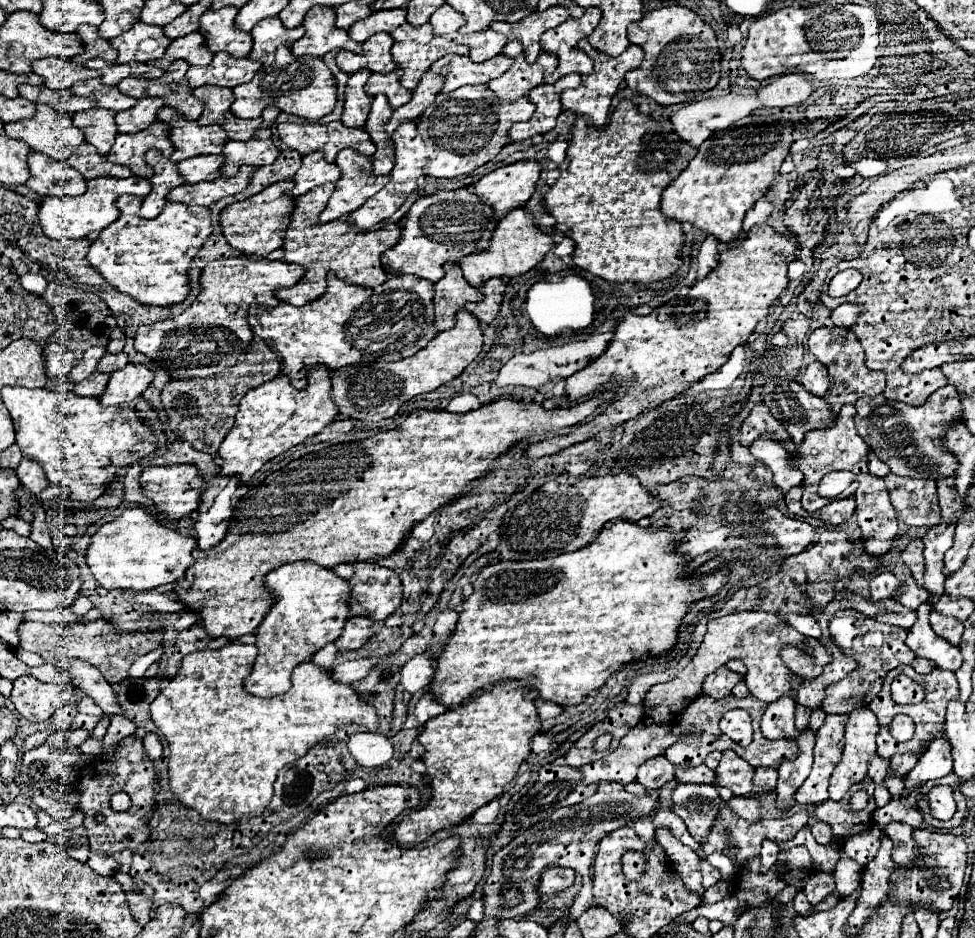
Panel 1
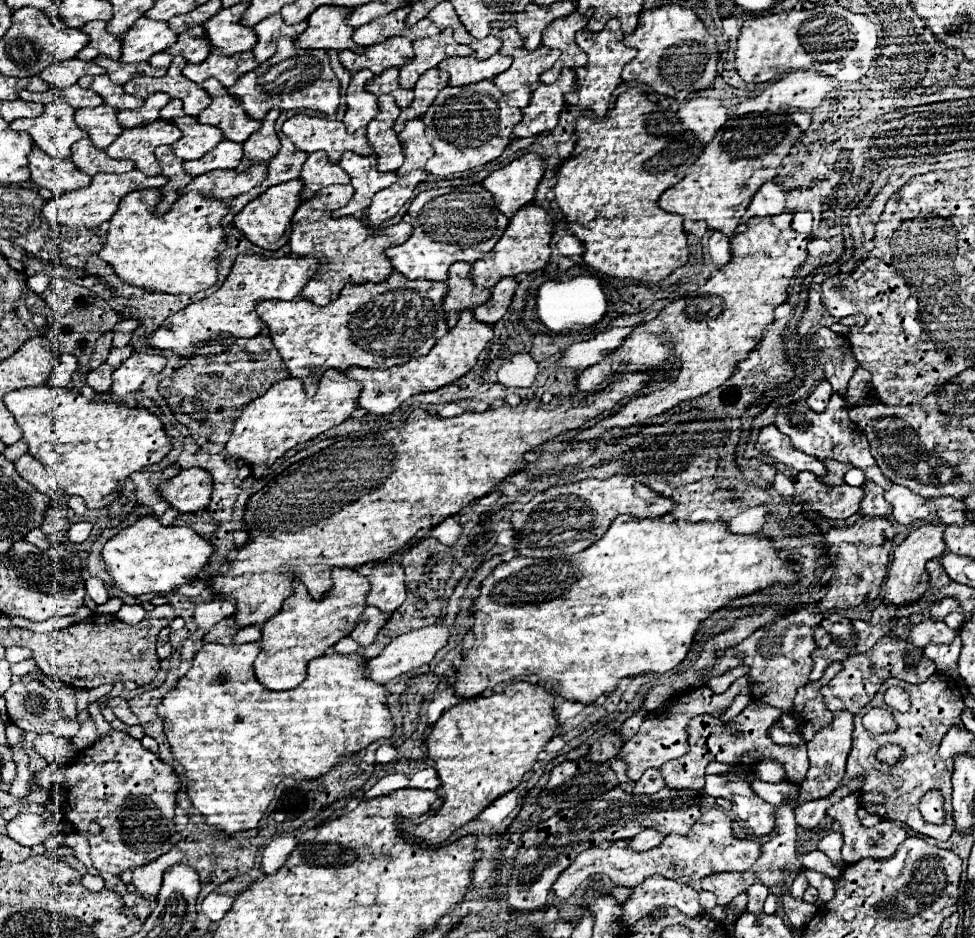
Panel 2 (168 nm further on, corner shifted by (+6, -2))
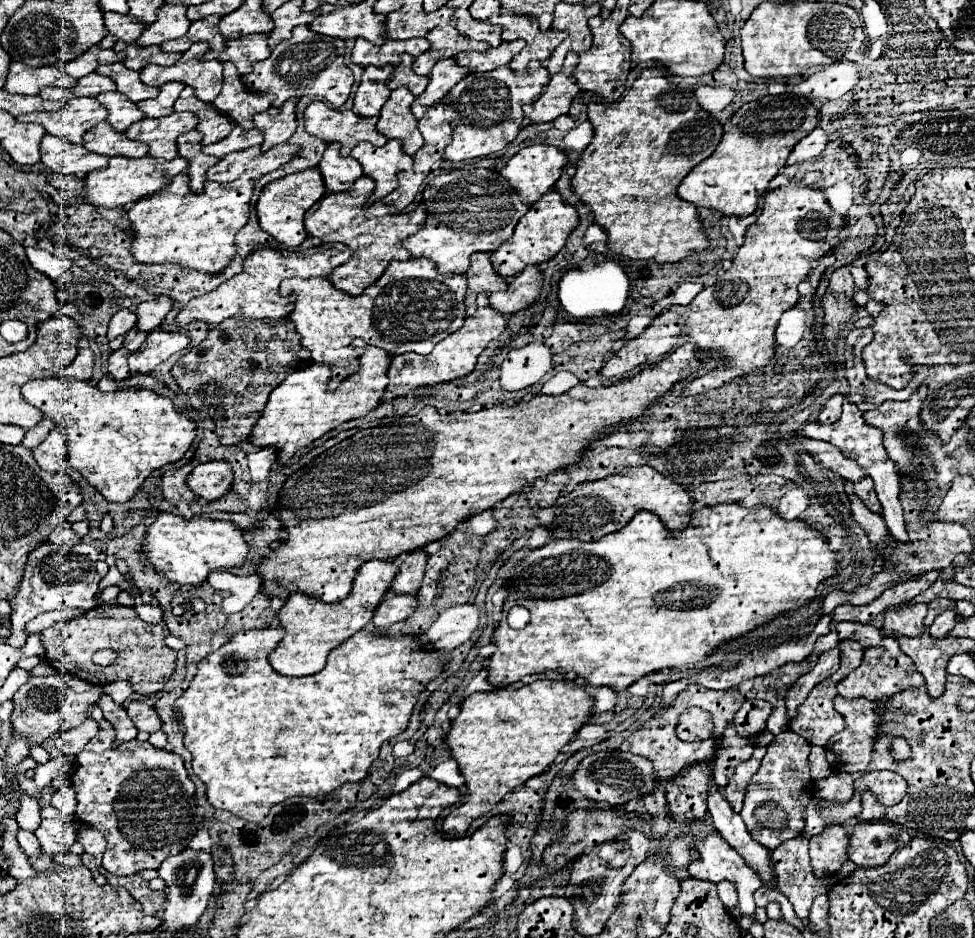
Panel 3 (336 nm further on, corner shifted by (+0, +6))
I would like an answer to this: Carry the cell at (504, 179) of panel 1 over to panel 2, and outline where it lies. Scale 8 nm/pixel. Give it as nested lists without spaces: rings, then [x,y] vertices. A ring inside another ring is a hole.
[[[524,154],[508,166],[494,170],[482,180],[482,186],[492,192],[496,206],[504,216],[512,218],[522,206],[534,200],[536,186],[544,174],[544,162],[536,154]]]

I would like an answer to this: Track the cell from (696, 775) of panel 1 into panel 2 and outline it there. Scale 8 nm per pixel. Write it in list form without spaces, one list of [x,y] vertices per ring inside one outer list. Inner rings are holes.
[[[748,774],[748,778],[730,778],[724,780],[720,776],[706,776],[704,792],[708,796],[722,796],[728,798],[734,808],[732,808],[732,818],[742,820],[742,828],[746,834],[754,836],[766,836],[774,830],[774,806],[760,800],[752,788],[750,780],[754,780],[754,774]]]

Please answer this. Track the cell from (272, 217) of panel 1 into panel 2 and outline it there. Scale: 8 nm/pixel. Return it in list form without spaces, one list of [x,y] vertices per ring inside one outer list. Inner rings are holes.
[[[290,180],[290,182],[282,182],[276,186],[270,186],[266,192],[262,192],[258,198],[254,198],[252,202],[248,202],[232,220],[232,226],[238,232],[244,232],[244,238],[250,240],[252,244],[264,248],[264,250],[278,250],[288,242],[290,236],[290,220],[292,214],[296,212],[298,204],[300,204],[300,190],[302,190],[302,182],[300,180]]]

